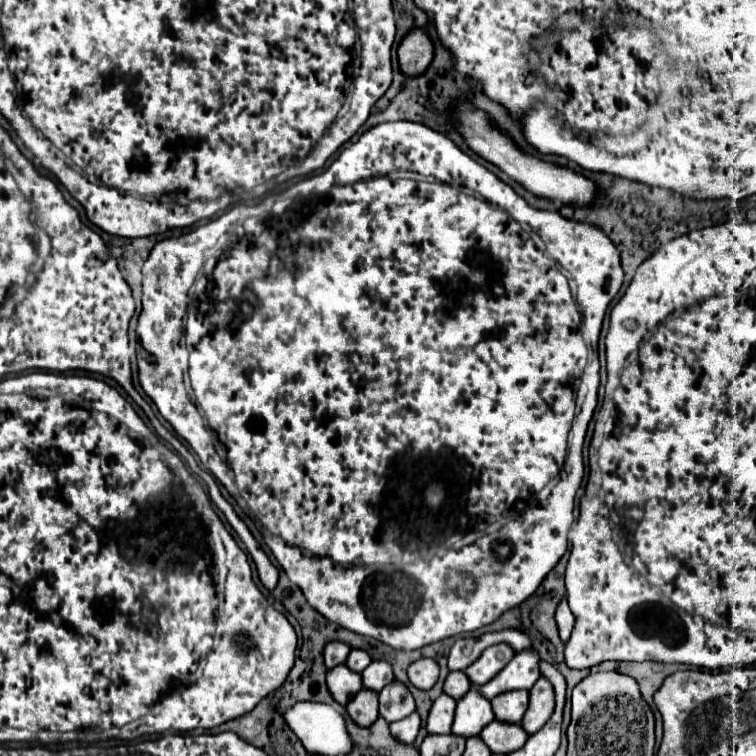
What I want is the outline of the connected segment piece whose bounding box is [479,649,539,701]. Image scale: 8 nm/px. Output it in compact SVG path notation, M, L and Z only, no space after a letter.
M529 649L529 651L521 651L517 653L509 665L499 671L499 675L495 675L489 683L485 683L483 687L479 687L479 693L483 693L483 697L487 697L489 701L501 693L507 691L515 691L515 689L531 689L535 685L535 681L539 679L539 655Z

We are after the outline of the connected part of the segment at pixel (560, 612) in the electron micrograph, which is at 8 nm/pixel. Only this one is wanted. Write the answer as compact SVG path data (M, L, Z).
M561 601L559 603L557 613L555 613L555 619L557 619L557 627L559 627L559 637L565 643L571 637L571 631L573 631L573 625L575 625L575 615L571 613L567 601Z

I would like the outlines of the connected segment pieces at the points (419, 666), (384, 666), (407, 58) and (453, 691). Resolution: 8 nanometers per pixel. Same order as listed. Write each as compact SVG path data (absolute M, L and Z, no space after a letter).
M419 659L415 663L411 663L411 667L407 669L409 681L417 687L417 689L431 689L437 683L439 677L439 665L433 659Z
M373 661L361 673L361 679L363 679L365 689L371 689L371 691L379 693L385 685L389 685L393 681L393 669L391 669L391 665L387 661Z
M413 29L399 45L399 69L405 77L419 77L433 59L433 43L425 31Z
M463 671L449 673L449 677L447 677L445 685L443 685L443 693L453 697L455 701L459 701L469 689L471 689L471 683L467 681L467 675Z

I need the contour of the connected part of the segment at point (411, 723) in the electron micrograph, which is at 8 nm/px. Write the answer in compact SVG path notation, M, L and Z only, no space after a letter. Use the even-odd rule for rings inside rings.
M413 713L413 715L409 715L409 717L401 719L401 721L391 723L389 729L391 729L391 735L393 735L397 741L401 741L401 743L405 743L405 745L411 745L411 743L415 741L415 737L417 737L419 725L421 725L421 719L419 719L417 713Z

